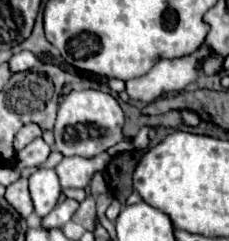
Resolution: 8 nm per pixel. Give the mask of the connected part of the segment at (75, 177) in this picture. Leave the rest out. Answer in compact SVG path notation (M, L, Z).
M108 153L96 155L92 159L84 159L84 157L64 157L58 165L56 165L56 173L60 177L60 185L62 189L66 187L80 187L84 189L92 175L96 171L100 171L100 167L106 167L110 161Z

